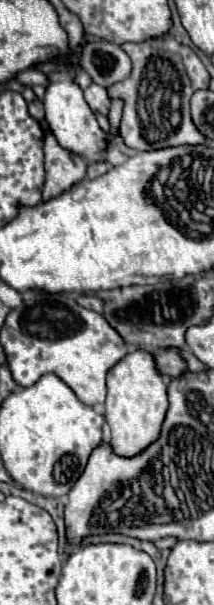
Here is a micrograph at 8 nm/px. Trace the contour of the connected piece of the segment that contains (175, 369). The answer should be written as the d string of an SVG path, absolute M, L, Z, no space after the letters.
M174 347L166 349L164 355L156 355L156 365L158 365L160 373L168 375L168 377L178 377L180 373L186 371L186 363L180 357L180 351Z

